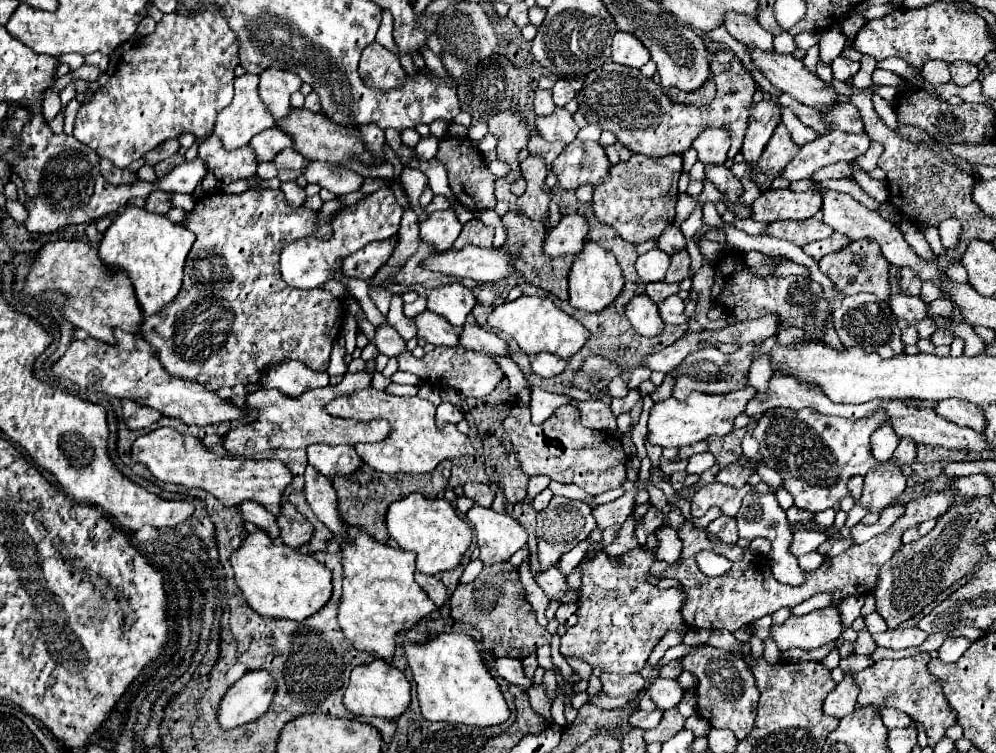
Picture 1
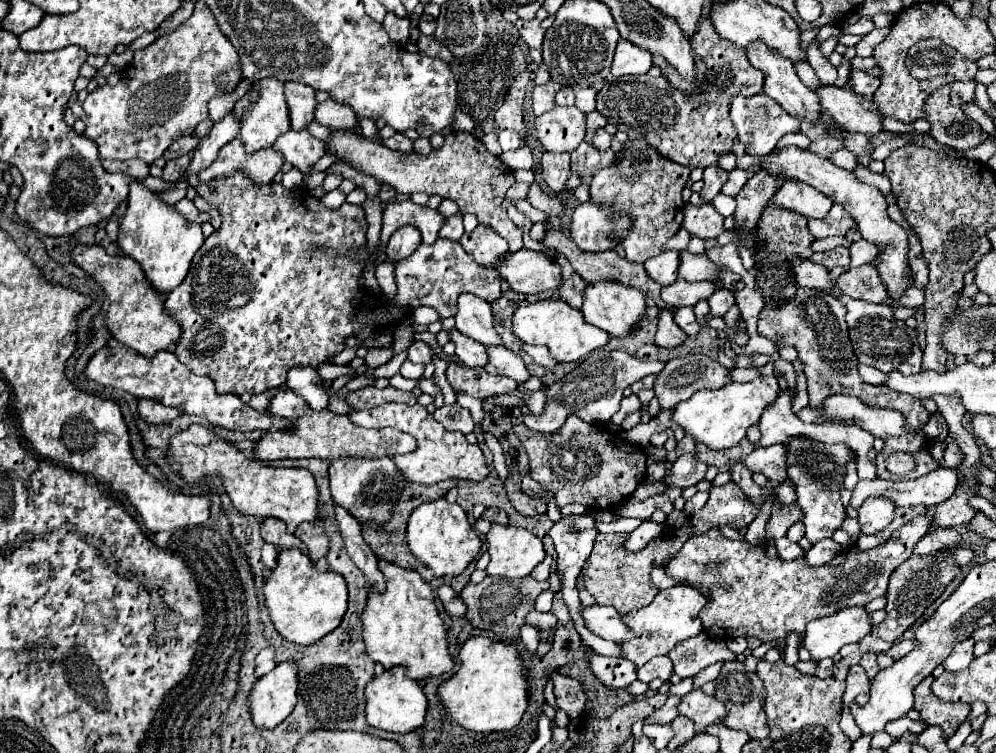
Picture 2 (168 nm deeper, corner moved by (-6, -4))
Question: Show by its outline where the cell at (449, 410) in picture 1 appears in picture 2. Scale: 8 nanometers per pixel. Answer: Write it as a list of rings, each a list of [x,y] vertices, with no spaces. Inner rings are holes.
[[[444,405],[434,411],[434,419],[444,425],[446,431],[460,431],[464,435],[474,431],[474,419],[468,409],[460,405]]]

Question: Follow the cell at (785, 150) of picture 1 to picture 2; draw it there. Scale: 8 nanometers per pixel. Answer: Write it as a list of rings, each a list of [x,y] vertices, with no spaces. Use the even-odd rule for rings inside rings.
[[[766,171],[752,173],[748,183],[742,187],[742,191],[734,197],[736,199],[736,211],[734,211],[734,233],[736,229],[754,229],[758,217],[762,215],[762,209],[768,205],[768,201],[774,197],[778,187],[784,179],[772,177]]]

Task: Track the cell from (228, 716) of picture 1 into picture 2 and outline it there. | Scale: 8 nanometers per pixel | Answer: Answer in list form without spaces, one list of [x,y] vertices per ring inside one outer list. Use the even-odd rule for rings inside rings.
[[[280,663],[276,669],[266,673],[254,683],[250,693],[252,721],[260,729],[276,727],[292,713],[298,691],[298,665]]]

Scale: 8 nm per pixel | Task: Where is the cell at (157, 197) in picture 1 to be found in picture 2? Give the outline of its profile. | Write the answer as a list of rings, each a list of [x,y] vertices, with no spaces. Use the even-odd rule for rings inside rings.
[[[182,199],[182,201],[178,201],[174,207],[176,207],[188,221],[194,221],[194,223],[206,223],[206,221],[212,219],[208,213],[198,211],[190,199]]]

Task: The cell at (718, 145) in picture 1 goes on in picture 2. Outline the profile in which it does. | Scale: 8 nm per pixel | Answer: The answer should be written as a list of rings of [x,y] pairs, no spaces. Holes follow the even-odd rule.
[[[706,167],[704,169],[704,189],[700,191],[702,203],[710,203],[720,193],[726,179],[728,179],[728,171],[720,167]]]

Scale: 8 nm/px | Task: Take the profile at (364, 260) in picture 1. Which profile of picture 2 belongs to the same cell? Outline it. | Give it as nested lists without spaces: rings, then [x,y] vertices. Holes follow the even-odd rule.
[[[412,225],[400,227],[392,233],[392,237],[386,245],[386,257],[390,261],[400,261],[400,259],[412,255],[420,243],[422,243],[422,237],[416,227],[412,227]]]

